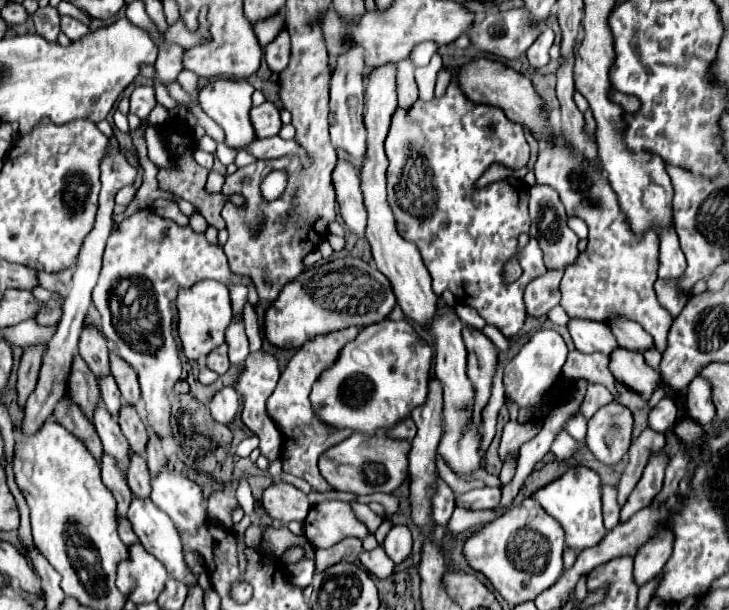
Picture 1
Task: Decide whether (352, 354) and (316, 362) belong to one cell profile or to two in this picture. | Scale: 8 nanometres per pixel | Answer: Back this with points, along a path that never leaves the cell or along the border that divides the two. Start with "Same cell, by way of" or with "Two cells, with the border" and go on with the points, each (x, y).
Two cells, with the border (319, 417), (316, 416), (310, 398), (313, 385), (327, 369), (330, 369), (338, 361), (344, 346), (357, 338), (361, 328)

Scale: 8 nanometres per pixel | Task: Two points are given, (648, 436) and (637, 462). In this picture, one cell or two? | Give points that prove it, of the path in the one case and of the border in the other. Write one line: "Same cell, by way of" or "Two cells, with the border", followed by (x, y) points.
Same cell, by way of (635, 450)

